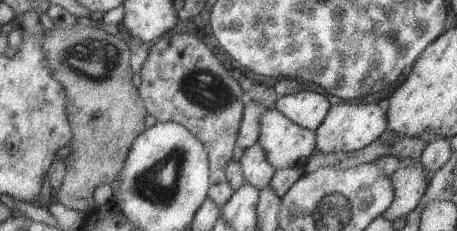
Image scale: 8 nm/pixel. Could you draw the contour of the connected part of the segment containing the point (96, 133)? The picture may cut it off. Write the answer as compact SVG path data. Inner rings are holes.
M77 23L65 29L54 27L47 30L42 39L42 48L53 77L64 87L67 99L65 113L72 129L72 138L67 145L71 153L64 159L66 174L58 190L57 199L65 207L86 214L89 209L93 210L97 206L94 189L103 184L111 186L120 175L133 140L146 130L145 117L148 111L138 87L135 87L131 80L134 74L129 62L132 52L128 42L123 38L96 27L85 27Z

